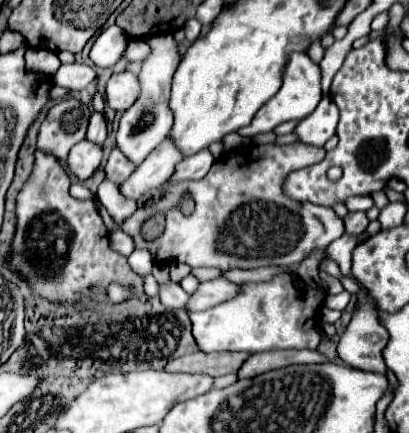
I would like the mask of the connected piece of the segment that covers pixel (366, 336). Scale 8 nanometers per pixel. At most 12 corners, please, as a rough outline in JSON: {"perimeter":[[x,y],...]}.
{"perimeter":[[354,277],[340,283],[358,307],[338,341],[354,369],[386,373],[388,331]]}

